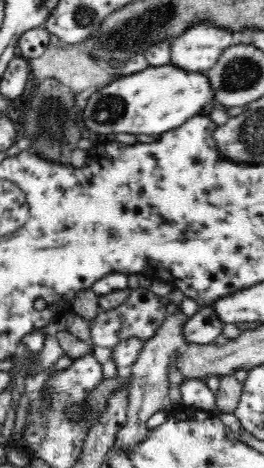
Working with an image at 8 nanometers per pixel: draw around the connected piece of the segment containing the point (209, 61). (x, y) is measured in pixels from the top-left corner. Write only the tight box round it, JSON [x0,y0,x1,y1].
[171,22,236,73]

